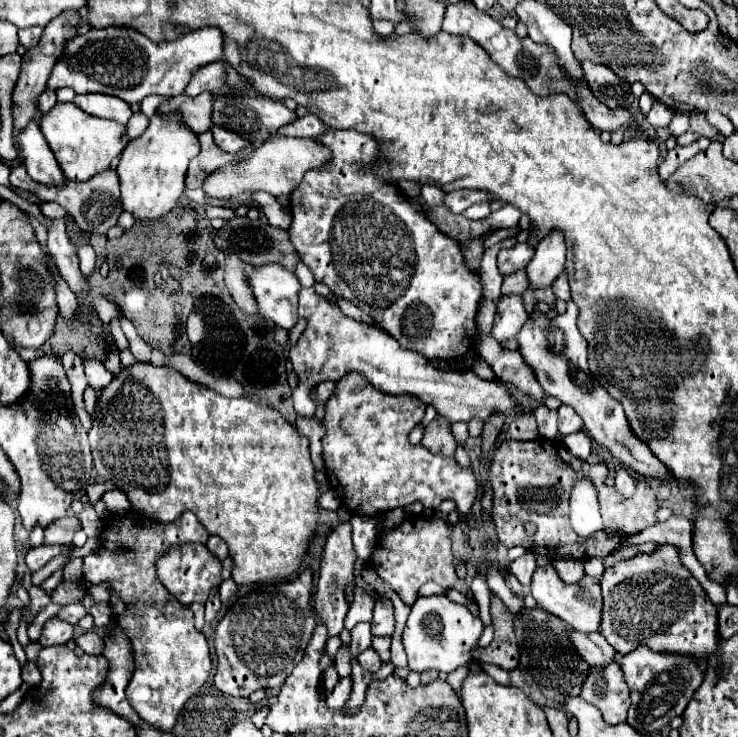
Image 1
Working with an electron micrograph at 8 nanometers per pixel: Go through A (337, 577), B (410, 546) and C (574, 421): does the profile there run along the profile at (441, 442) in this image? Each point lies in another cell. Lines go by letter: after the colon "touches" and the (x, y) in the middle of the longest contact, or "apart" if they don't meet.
A: apart
B: apart
C: apart

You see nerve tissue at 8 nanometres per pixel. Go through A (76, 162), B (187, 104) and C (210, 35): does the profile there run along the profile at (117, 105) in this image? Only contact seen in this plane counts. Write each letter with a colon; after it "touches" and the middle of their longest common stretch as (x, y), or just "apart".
A: touches (97, 116)
B: apart
C: touches (107, 94)

